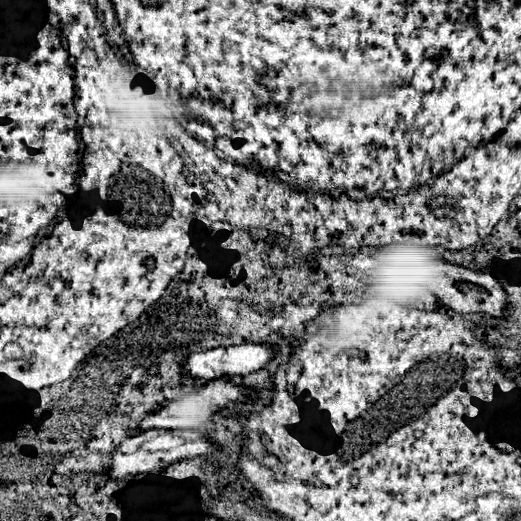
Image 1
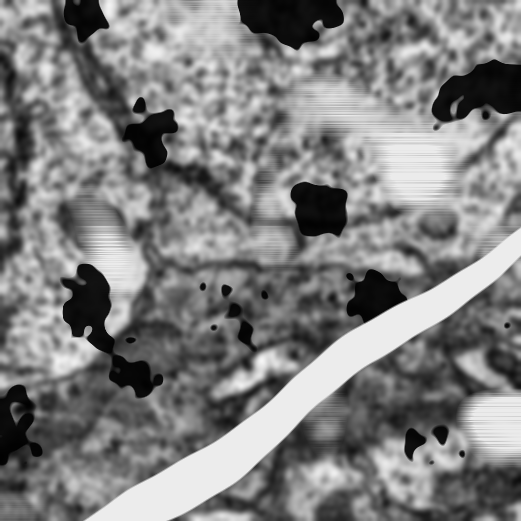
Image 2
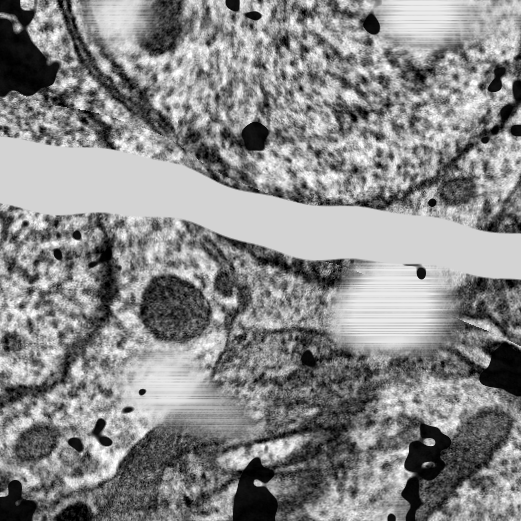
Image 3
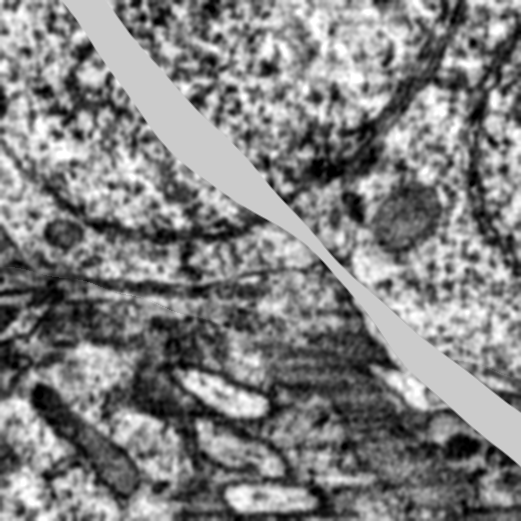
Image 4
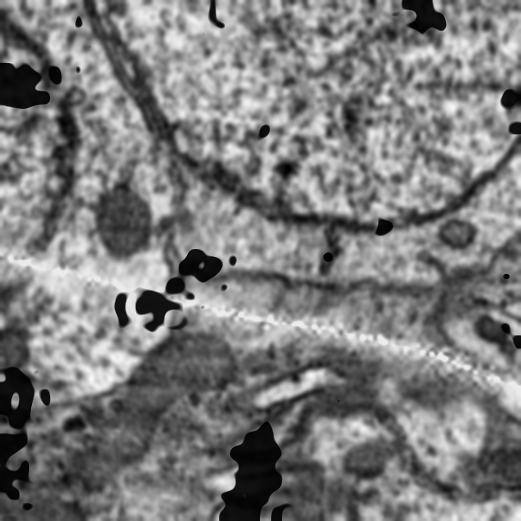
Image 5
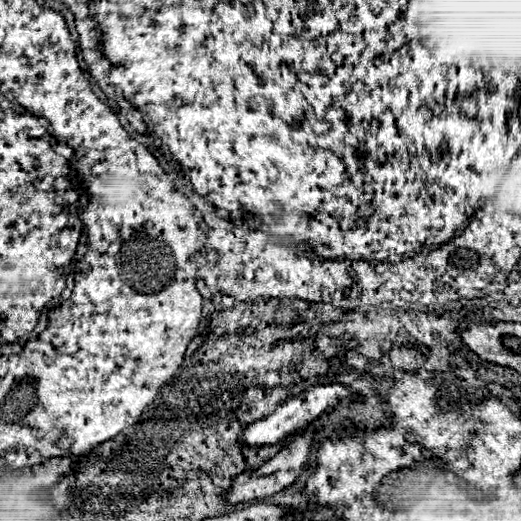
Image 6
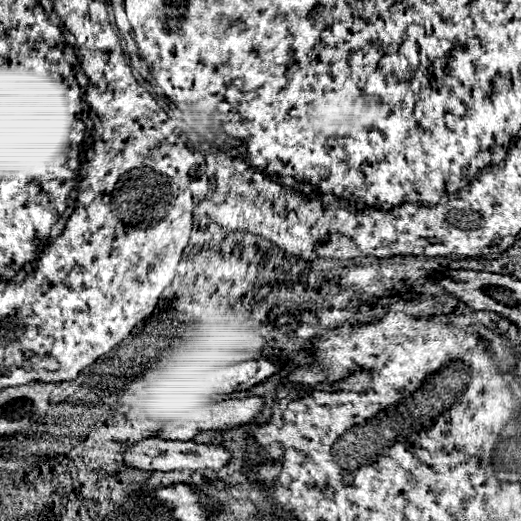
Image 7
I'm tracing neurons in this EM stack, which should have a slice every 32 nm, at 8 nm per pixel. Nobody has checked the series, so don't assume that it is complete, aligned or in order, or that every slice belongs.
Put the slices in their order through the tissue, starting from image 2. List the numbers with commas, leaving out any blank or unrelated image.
2, 5, 6, 4, 7, 3, 1

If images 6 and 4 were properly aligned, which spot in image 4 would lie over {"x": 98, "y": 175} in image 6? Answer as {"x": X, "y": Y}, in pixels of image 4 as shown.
{"x": 461, "y": 115}

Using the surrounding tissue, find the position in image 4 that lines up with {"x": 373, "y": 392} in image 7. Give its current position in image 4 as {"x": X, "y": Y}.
{"x": 104, "y": 409}

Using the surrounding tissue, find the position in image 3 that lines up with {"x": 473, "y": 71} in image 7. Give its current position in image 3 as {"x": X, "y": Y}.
{"x": 468, "y": 67}

